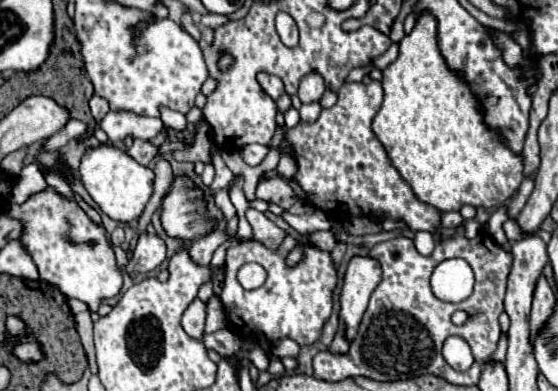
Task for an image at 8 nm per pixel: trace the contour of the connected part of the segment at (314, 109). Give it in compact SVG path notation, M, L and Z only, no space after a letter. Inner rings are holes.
M309 102L309 104L303 104L303 106L299 108L301 118L303 118L305 122L313 122L313 120L319 116L319 110L321 110L321 104L319 104L319 102Z

